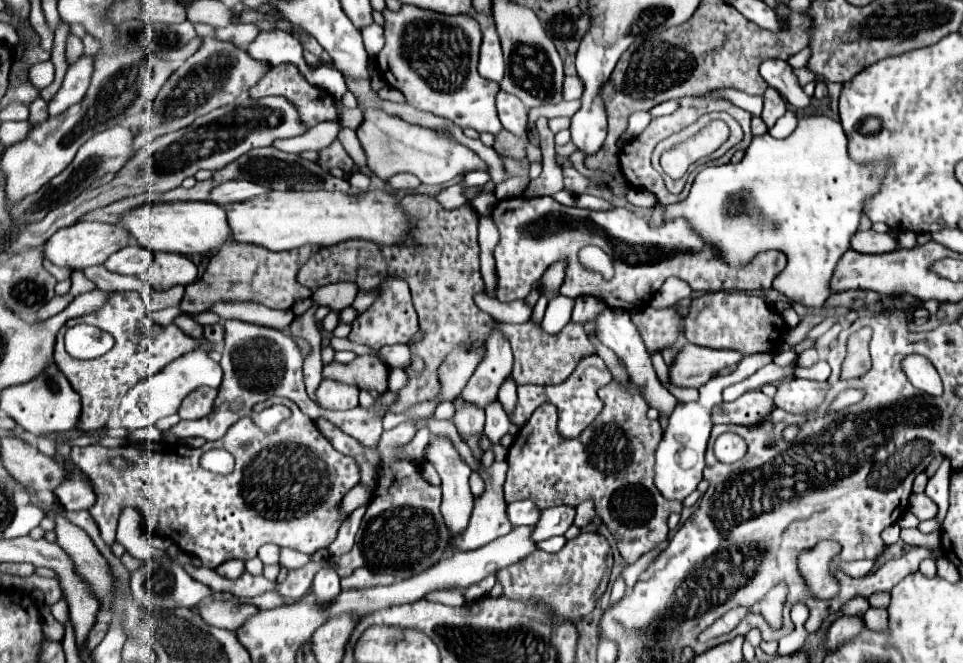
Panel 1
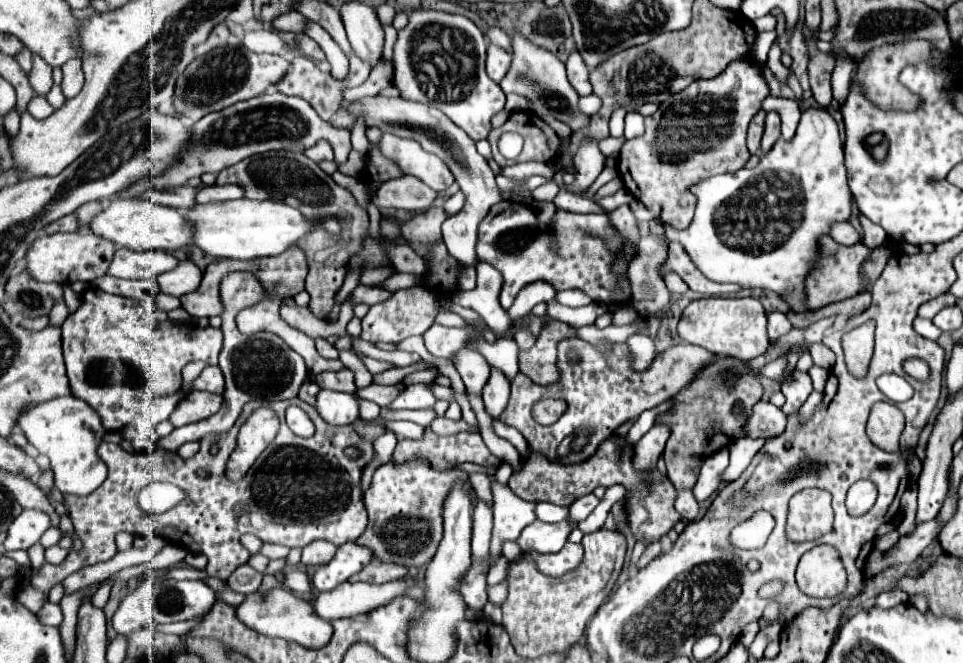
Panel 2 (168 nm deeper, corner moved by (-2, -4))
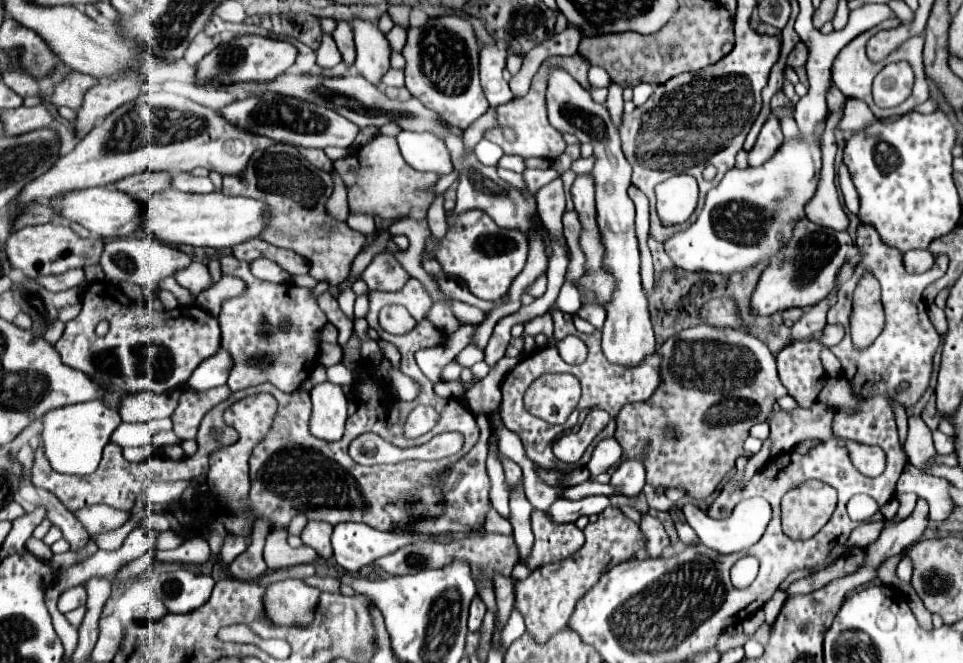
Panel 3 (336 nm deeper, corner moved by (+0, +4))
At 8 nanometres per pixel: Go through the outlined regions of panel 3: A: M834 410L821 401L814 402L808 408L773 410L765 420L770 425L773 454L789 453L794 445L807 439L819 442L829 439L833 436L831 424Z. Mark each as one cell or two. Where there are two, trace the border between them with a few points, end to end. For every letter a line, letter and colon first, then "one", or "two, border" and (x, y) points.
A: one

